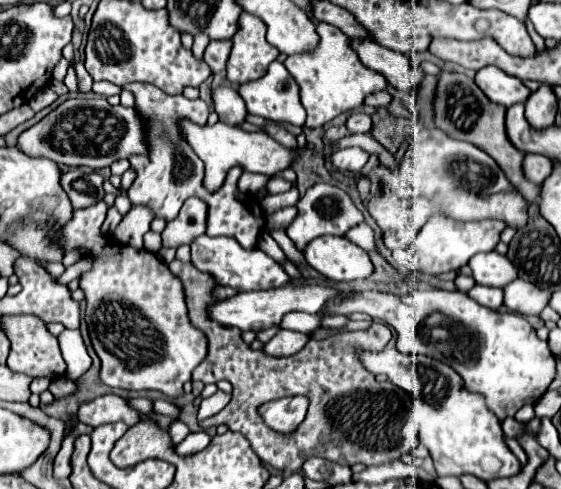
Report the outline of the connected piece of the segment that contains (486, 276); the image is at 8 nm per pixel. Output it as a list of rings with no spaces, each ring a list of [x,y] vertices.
[[[495,251],[489,253],[477,253],[471,261],[469,267],[473,271],[473,279],[479,285],[487,287],[505,287],[509,281],[517,279],[517,269],[513,263]]]

